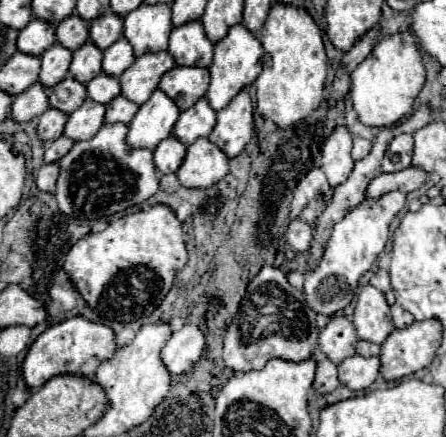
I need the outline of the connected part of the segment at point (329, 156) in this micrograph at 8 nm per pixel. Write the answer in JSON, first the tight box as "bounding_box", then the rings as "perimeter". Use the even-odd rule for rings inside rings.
{"bounding_box":[321,127,353,187],"perimeter":[[[335,127],[321,147],[321,155],[323,155],[321,169],[325,171],[333,187],[345,183],[345,179],[353,171],[351,147],[353,147],[353,137],[347,127]]]}

